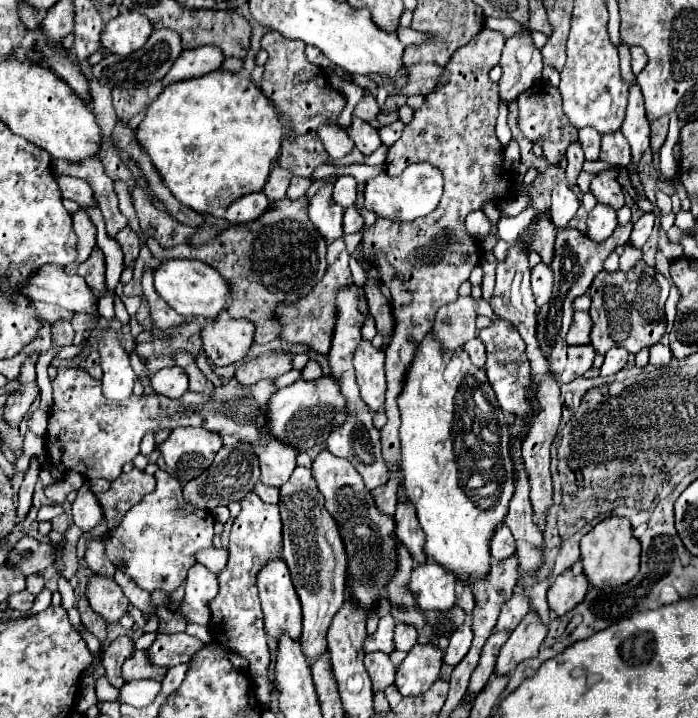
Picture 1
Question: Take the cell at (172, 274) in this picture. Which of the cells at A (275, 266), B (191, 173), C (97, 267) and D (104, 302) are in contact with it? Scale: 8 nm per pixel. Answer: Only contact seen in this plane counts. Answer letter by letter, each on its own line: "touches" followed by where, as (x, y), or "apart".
A: touches (218, 272)
B: apart
C: apart
D: apart

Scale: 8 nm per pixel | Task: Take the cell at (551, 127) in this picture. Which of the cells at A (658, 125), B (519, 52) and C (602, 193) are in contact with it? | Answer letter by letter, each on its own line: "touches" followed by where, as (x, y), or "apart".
A: apart
B: touches (528, 87)
C: apart

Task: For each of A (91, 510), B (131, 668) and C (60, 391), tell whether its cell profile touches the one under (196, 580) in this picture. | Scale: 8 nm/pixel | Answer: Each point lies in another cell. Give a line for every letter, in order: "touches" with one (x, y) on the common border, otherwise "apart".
A: apart
B: apart
C: apart

